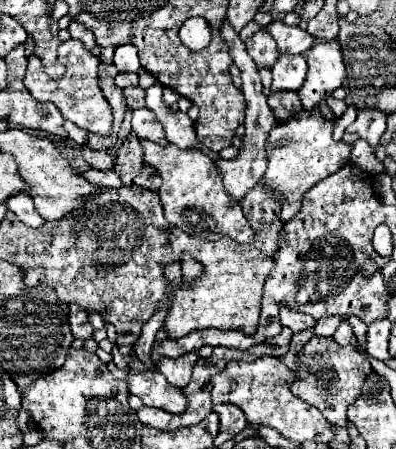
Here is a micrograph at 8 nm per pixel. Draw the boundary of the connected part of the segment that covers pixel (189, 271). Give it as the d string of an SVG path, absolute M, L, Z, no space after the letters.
M185 255L185 261L183 261L183 279L185 279L185 285L189 285L193 281L193 277L201 275L201 265L195 263L195 259L189 259L189 255Z

